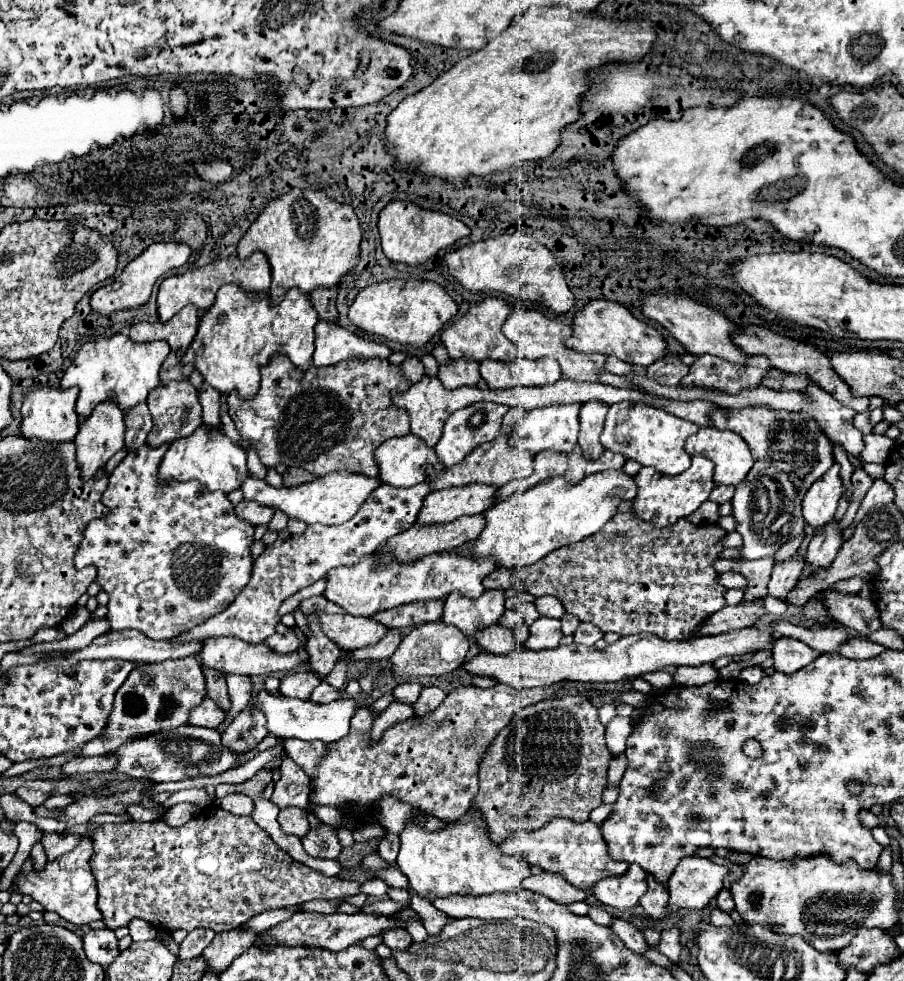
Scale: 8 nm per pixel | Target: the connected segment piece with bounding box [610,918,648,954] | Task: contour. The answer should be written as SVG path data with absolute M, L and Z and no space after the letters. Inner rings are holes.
M612 918L610 928L612 928L612 932L616 932L616 936L620 936L620 940L622 940L632 952L642 954L642 952L648 948L648 944L646 944L642 932L640 932L632 922L622 920L622 918Z

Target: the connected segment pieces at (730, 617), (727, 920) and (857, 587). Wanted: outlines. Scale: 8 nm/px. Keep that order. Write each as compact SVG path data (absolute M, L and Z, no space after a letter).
M724 606L722 610L714 612L708 620L706 626L700 626L692 636L710 636L710 634L722 634L722 632L732 632L738 628L752 626L760 616L764 614L764 608L760 606Z
M718 908L716 910L712 910L712 924L714 926L722 926L722 928L734 928L734 922L732 922L732 918L728 916L728 914L724 914L724 912L720 912Z
M854 576L852 578L840 580L840 582L836 582L834 586L836 586L836 588L840 588L840 592L854 592L854 594L858 594L864 584L864 579Z

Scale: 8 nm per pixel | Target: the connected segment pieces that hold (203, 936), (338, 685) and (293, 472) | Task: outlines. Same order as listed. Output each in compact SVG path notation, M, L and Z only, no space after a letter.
M196 928L192 932L188 932L188 936L182 940L180 944L180 952L178 952L178 962L182 960L190 960L190 958L198 958L202 954L202 950L214 940L214 934L212 930L208 928Z
M340 662L324 680L334 686L337 690L340 690L346 683L346 664Z
M288 468L284 472L284 486L300 486L304 482L312 482L314 476L310 472L304 472L302 468Z

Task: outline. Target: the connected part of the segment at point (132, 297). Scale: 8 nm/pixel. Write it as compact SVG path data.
M170 242L170 244L152 244L138 258L134 258L112 284L98 288L90 296L90 308L92 308L92 312L108 316L112 312L144 306L148 302L150 294L152 294L152 288L154 288L158 276L166 274L168 270L176 270L176 268L184 266L188 262L188 256L190 256L190 248L186 244L174 244L174 242Z

